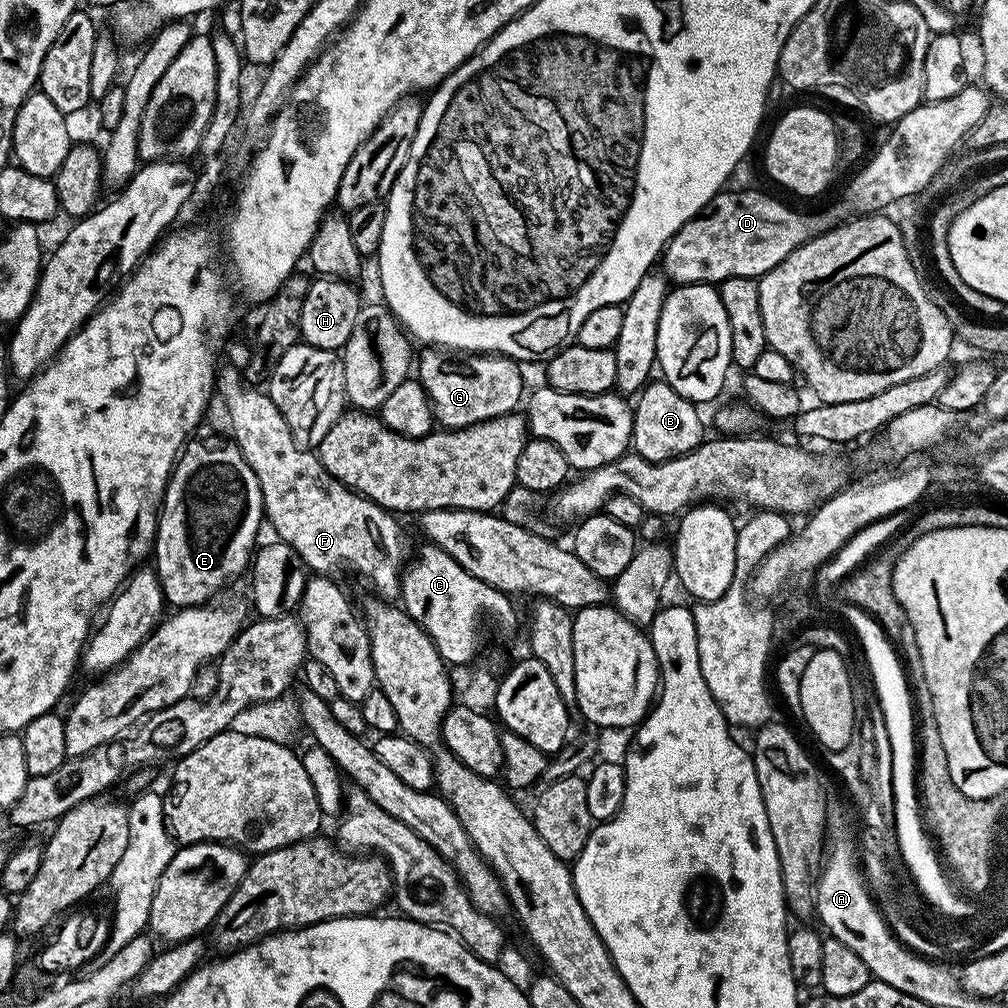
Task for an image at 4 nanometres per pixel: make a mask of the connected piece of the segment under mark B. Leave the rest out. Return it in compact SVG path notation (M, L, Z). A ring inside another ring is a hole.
M649 382L640 389L632 409L632 443L635 455L650 462L678 458L697 448L705 439L701 409L692 401L682 398L678 390L663 382Z

